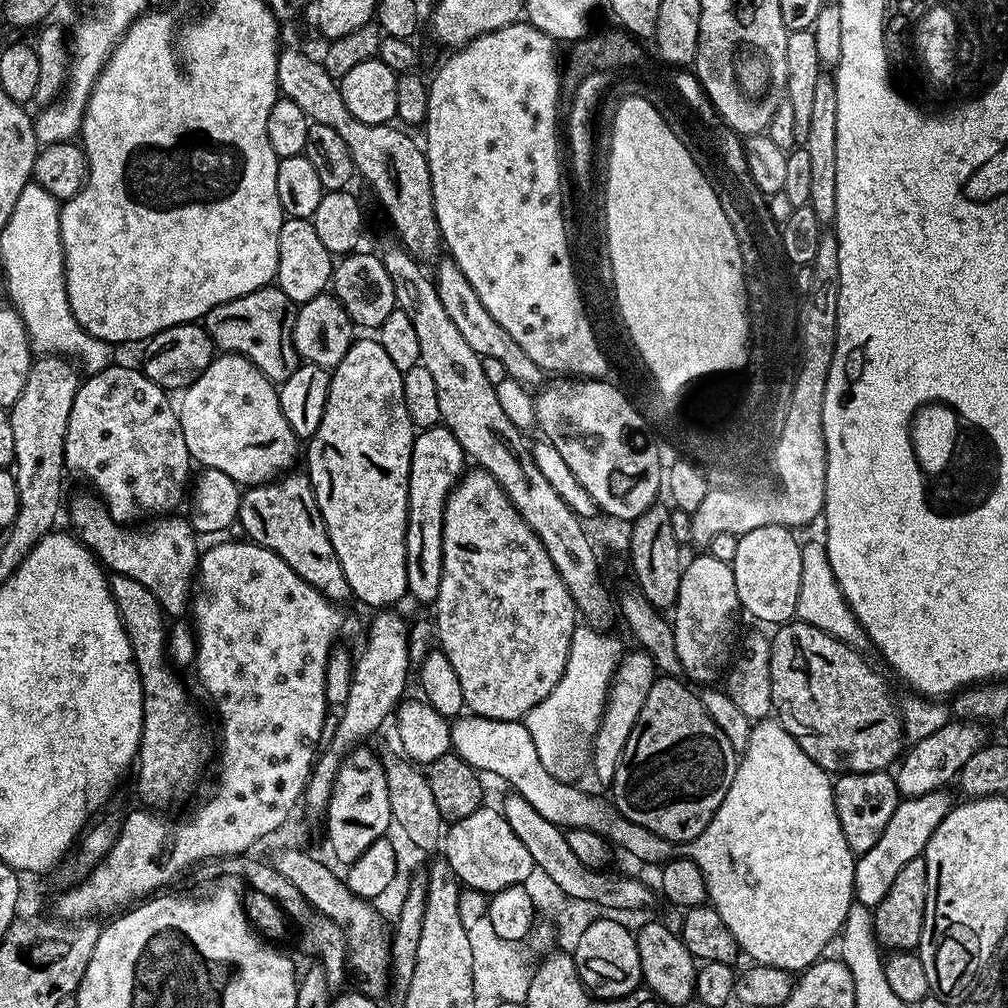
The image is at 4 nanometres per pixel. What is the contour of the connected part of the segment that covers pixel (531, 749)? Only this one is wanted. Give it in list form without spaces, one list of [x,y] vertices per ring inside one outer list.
[[[464,714],[457,717],[451,723],[450,730],[451,749],[457,756],[462,758],[464,762],[476,771],[482,774],[490,772],[492,775],[505,780],[506,783],[511,785],[510,788],[515,793],[521,795],[529,804],[532,804],[532,808],[534,808],[538,814],[563,829],[588,828],[607,840],[613,847],[617,849],[622,848],[632,854],[636,859],[646,864],[656,864],[655,866],[668,863],[671,859],[692,860],[695,852],[698,851],[698,842],[696,840],[678,843],[664,839],[661,835],[654,834],[652,831],[646,830],[645,827],[630,822],[630,820],[621,815],[615,808],[615,805],[609,803],[605,797],[602,799],[592,794],[589,795],[580,790],[578,788],[580,787],[579,785],[554,778],[554,776],[542,766],[542,760],[538,757],[538,750],[535,749],[534,740],[523,721],[488,719],[485,716]]]

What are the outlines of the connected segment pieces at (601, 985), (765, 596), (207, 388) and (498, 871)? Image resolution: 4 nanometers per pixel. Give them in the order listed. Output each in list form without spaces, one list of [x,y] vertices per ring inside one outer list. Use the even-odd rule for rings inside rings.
[[[601,918],[587,926],[585,934],[574,945],[574,955],[580,981],[601,1000],[617,1000],[641,987],[640,959],[633,929],[616,920]]]
[[[778,525],[758,527],[738,538],[737,551],[732,559],[740,608],[771,626],[789,623],[796,616],[802,578],[802,546],[795,536],[791,529]]]
[[[233,352],[217,355],[206,366],[206,370],[198,379],[183,389],[181,400],[178,400],[182,438],[186,438],[189,457],[196,460],[198,465],[205,468],[220,470],[236,480],[240,486],[263,484],[269,480],[277,479],[281,474],[287,473],[296,460],[296,431],[286,420],[280,405],[280,393],[277,385],[254,366],[244,356]]]
[[[481,806],[478,810],[474,810],[474,814],[466,814],[466,818],[453,820],[447,825],[442,836],[442,856],[452,867],[456,879],[460,881],[464,888],[473,888],[491,894],[506,886],[524,885],[534,865],[529,851],[526,850],[525,843],[510,828],[510,823],[504,817],[504,813],[495,807],[494,809],[488,807]]]

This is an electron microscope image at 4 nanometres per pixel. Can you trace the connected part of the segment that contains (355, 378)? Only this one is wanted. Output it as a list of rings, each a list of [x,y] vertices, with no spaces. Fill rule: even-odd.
[[[379,339],[353,340],[350,350],[346,350],[346,358],[338,362],[331,369],[328,381],[328,397],[326,410],[322,414],[322,422],[318,430],[307,441],[308,468],[306,475],[312,483],[314,498],[318,502],[318,510],[324,519],[326,530],[330,534],[330,542],[334,546],[334,554],[338,554],[338,562],[342,562],[342,574],[346,574],[346,582],[350,586],[352,596],[360,599],[362,603],[369,604],[372,610],[384,610],[389,606],[396,606],[400,599],[408,596],[408,583],[406,582],[406,526],[408,525],[408,475],[410,474],[410,458],[412,457],[412,441],[414,439],[414,425],[410,414],[406,410],[404,397],[404,373],[390,362],[386,350],[382,350]]]

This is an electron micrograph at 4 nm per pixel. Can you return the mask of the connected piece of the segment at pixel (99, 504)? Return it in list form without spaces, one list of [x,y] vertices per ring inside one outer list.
[[[99,495],[76,496],[72,500],[72,524],[75,535],[83,542],[84,546],[90,549],[100,561],[101,565],[109,573],[126,578],[134,578],[134,582],[142,582],[150,594],[159,602],[161,609],[169,617],[180,618],[189,611],[194,595],[196,582],[196,569],[200,566],[200,553],[202,544],[199,544],[198,535],[191,527],[189,521],[180,514],[161,514],[149,519],[143,526],[125,526],[112,517],[104,501]]]

